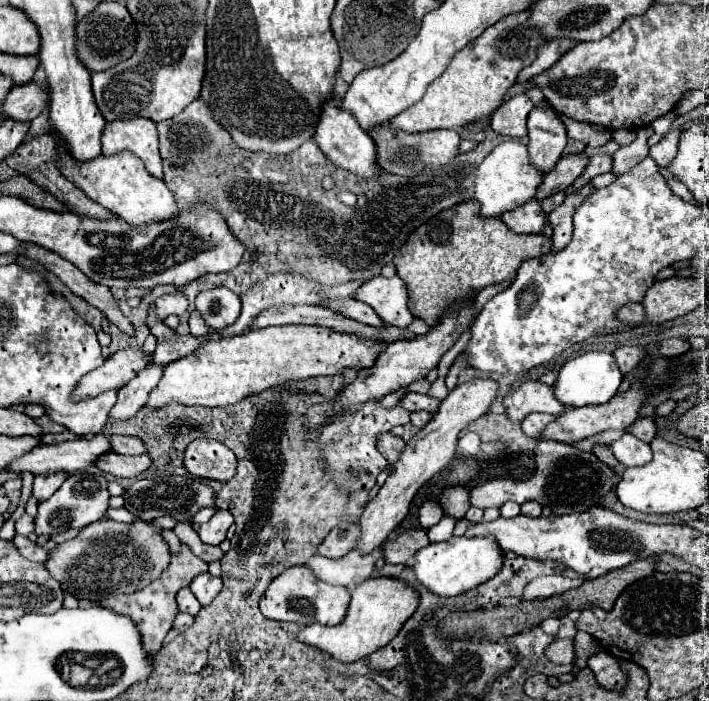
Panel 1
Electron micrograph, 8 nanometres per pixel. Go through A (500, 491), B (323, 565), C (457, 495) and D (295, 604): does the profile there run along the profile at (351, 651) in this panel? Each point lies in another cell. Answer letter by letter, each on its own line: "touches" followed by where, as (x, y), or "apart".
A: apart
B: touches (360, 582)
C: apart
D: touches (335, 623)

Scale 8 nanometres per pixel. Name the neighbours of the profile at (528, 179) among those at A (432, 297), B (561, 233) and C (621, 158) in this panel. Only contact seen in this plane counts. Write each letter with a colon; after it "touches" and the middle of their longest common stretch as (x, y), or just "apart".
A: touches (480, 214)
B: apart
C: apart

